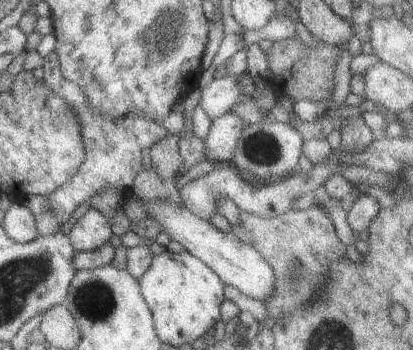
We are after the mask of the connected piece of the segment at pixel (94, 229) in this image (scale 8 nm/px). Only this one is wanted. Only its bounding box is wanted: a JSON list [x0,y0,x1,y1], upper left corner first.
[66,208,114,252]

